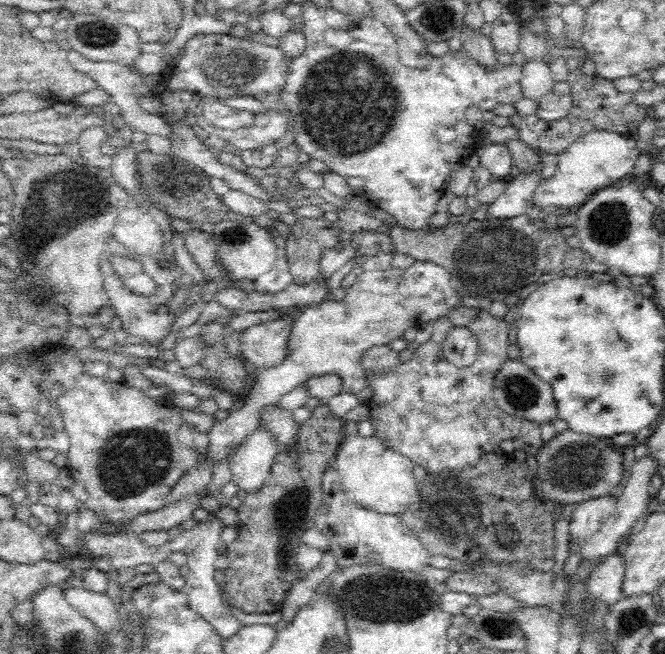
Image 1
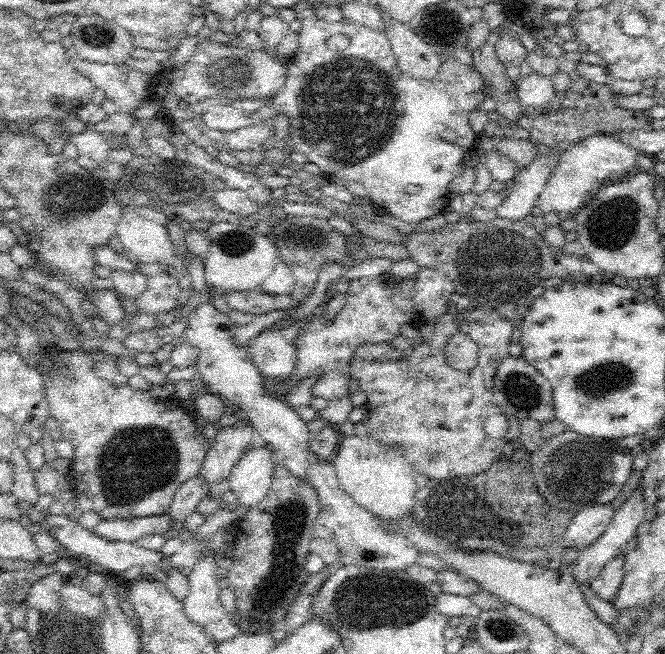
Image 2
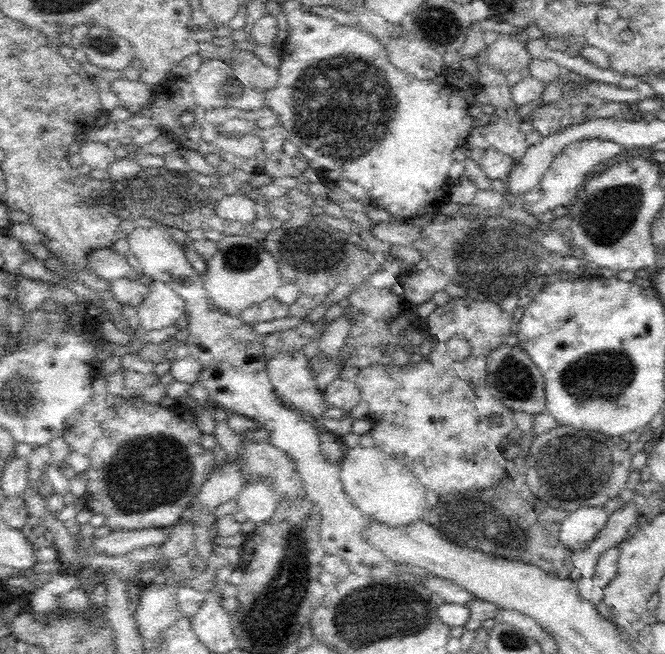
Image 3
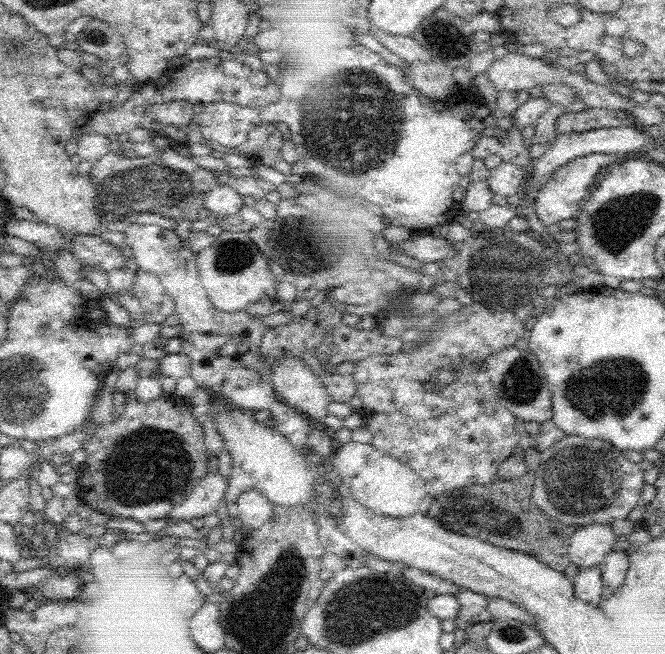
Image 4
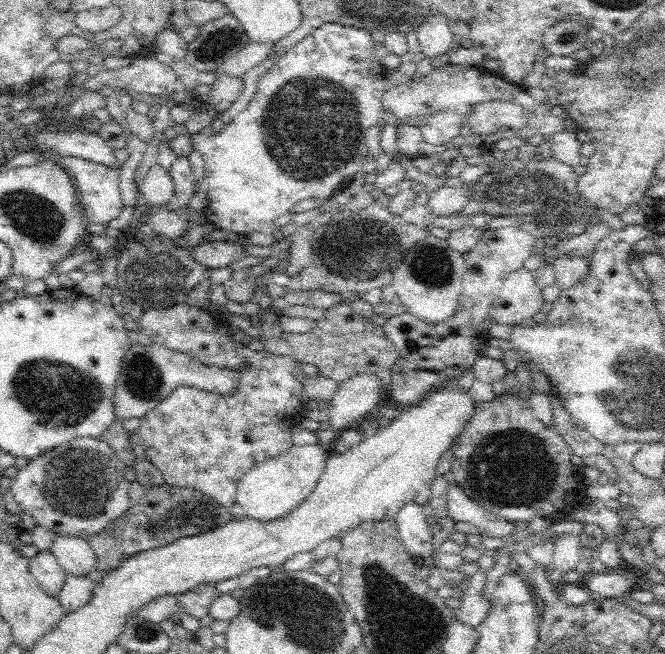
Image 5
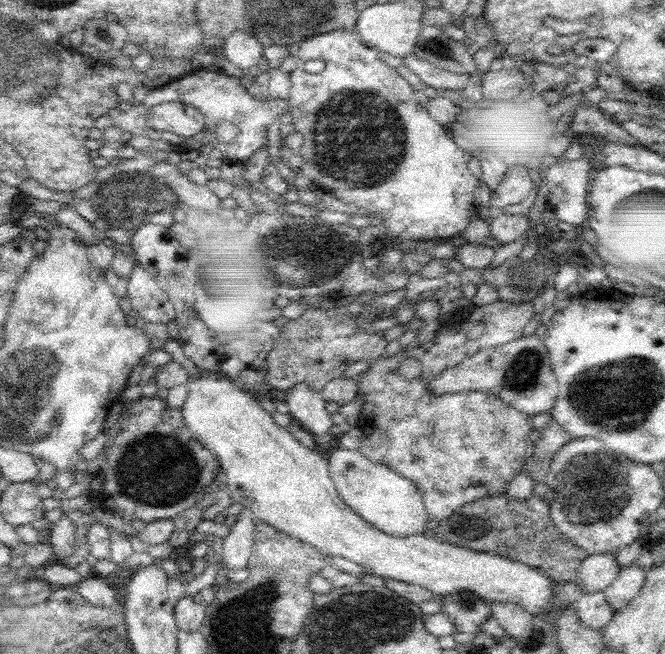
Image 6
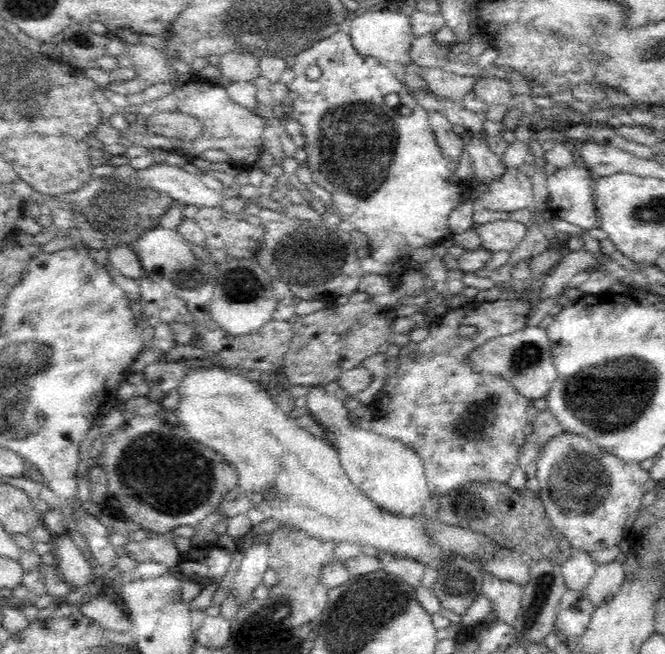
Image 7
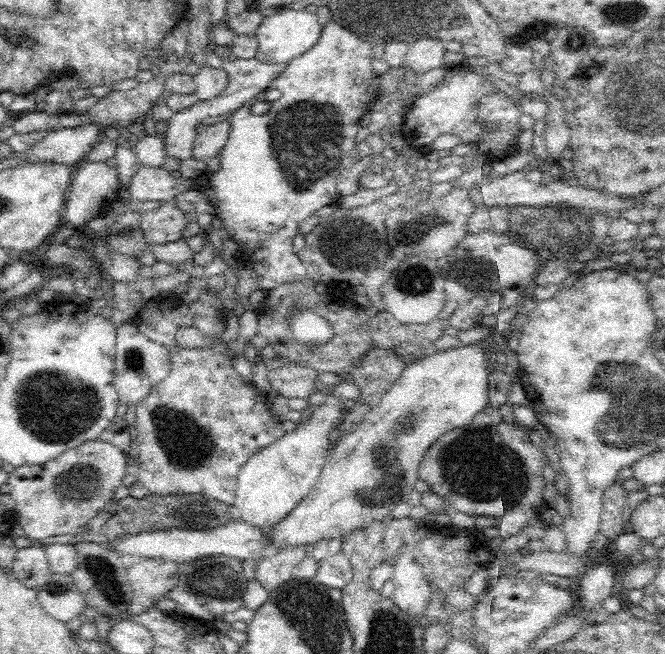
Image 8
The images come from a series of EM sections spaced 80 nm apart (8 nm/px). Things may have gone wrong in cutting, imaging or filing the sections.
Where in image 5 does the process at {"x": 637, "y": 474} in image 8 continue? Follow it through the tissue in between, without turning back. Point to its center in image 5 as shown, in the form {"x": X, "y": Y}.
{"x": 649, "y": 461}

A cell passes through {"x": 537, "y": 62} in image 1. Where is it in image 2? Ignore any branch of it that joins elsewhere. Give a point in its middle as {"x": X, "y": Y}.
{"x": 537, "y": 89}

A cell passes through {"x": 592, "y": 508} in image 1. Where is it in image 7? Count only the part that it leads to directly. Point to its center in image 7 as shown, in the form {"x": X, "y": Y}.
{"x": 577, "y": 571}

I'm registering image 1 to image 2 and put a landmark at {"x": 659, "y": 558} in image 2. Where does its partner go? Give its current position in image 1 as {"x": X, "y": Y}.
{"x": 659, "y": 558}

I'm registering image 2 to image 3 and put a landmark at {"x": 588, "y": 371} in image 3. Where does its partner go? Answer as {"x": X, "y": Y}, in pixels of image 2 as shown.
{"x": 595, "y": 379}

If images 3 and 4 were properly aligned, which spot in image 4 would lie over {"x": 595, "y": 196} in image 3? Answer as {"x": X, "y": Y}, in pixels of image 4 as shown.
{"x": 602, "y": 204}

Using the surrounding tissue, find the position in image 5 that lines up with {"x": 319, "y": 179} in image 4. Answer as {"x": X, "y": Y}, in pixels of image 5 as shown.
{"x": 345, "y": 179}

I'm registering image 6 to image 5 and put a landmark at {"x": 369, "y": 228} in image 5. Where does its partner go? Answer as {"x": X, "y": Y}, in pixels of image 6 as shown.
{"x": 288, "y": 233}

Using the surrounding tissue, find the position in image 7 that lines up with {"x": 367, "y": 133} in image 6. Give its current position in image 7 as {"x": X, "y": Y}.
{"x": 363, "y": 136}

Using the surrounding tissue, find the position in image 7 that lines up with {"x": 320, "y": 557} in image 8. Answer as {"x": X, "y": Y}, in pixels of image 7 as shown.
{"x": 348, "y": 558}

